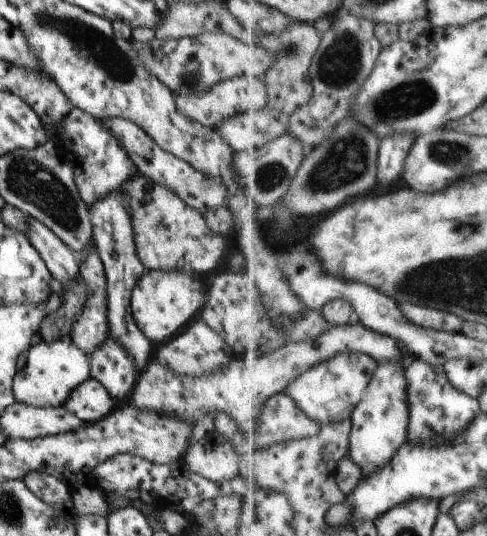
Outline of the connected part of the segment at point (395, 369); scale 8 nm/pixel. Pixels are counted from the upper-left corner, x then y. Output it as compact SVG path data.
M403 363L380 364L379 375L371 383L352 419L354 430L351 434L350 459L365 475L377 475L383 467L395 461L403 445L410 439L411 406L410 379Z

